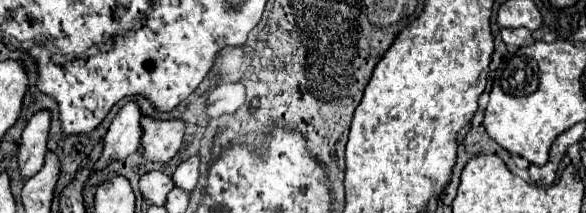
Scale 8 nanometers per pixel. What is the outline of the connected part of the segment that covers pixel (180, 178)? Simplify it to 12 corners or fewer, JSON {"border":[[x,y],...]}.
{"border":[[199,156],[181,162],[173,172],[173,184],[193,192],[199,178]]}

